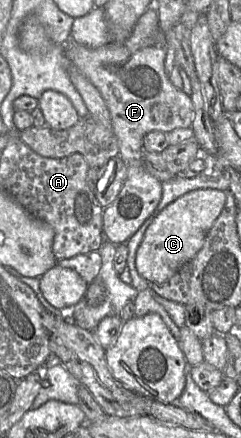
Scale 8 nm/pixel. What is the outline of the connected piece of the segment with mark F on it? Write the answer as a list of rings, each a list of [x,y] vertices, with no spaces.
[[[69,42],[65,54],[101,93],[118,139],[119,155],[126,165],[143,165],[143,138],[147,133],[167,133],[191,126],[191,96],[178,90],[165,73],[165,46],[153,45],[131,52],[123,42],[109,42],[97,48]]]

